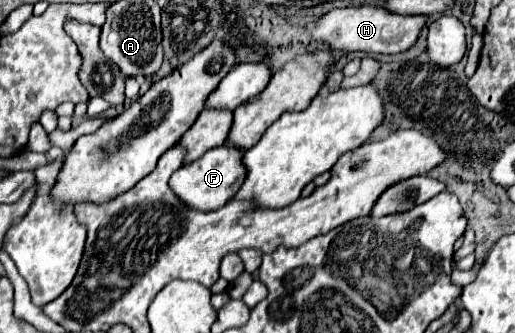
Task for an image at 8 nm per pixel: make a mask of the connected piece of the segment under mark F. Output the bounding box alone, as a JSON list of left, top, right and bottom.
[170,145,244,211]

